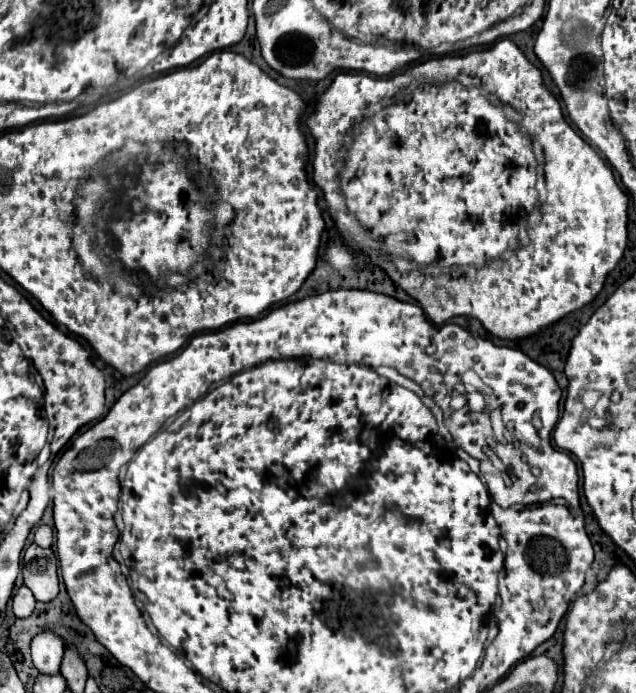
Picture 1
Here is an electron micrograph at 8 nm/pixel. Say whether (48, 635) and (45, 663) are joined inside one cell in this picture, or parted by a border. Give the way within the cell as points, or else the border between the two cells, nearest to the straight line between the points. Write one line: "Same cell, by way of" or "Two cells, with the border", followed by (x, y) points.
Same cell, by way of (40, 665)

